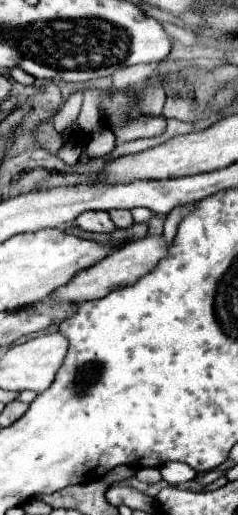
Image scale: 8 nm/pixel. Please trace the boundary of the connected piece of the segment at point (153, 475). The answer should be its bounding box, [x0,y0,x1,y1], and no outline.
[135,467,161,483]

